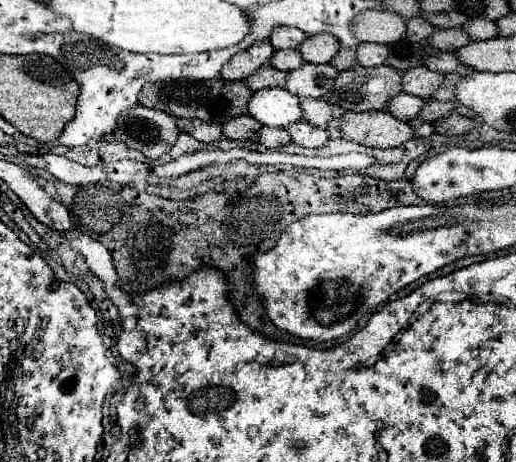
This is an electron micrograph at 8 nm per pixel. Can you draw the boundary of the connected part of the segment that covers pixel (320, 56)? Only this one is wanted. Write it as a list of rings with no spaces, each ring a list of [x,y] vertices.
[[[317,34],[305,40],[305,44],[301,44],[301,54],[305,56],[307,62],[313,64],[329,64],[331,58],[339,52],[341,44],[335,36],[331,34]]]

